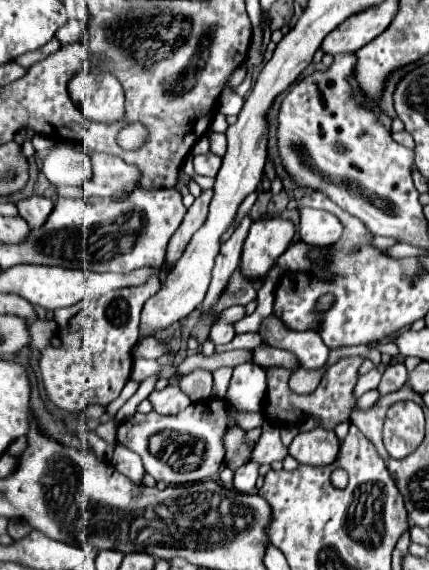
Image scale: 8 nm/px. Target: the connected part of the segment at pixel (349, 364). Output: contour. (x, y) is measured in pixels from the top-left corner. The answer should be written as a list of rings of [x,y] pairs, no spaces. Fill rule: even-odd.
[[[344,357],[340,359],[336,365],[332,365],[320,387],[310,393],[310,395],[294,395],[288,387],[288,379],[292,377],[294,369],[286,369],[286,367],[270,367],[266,369],[266,383],[268,383],[268,389],[266,389],[266,399],[264,399],[264,415],[266,419],[270,419],[274,425],[278,427],[284,427],[284,425],[298,425],[302,423],[306,417],[312,417],[312,419],[318,419],[320,421],[320,427],[322,429],[334,429],[338,423],[344,423],[350,419],[350,413],[354,411],[356,407],[356,397],[354,397],[354,387],[358,383],[358,369],[362,365],[362,357]]]

